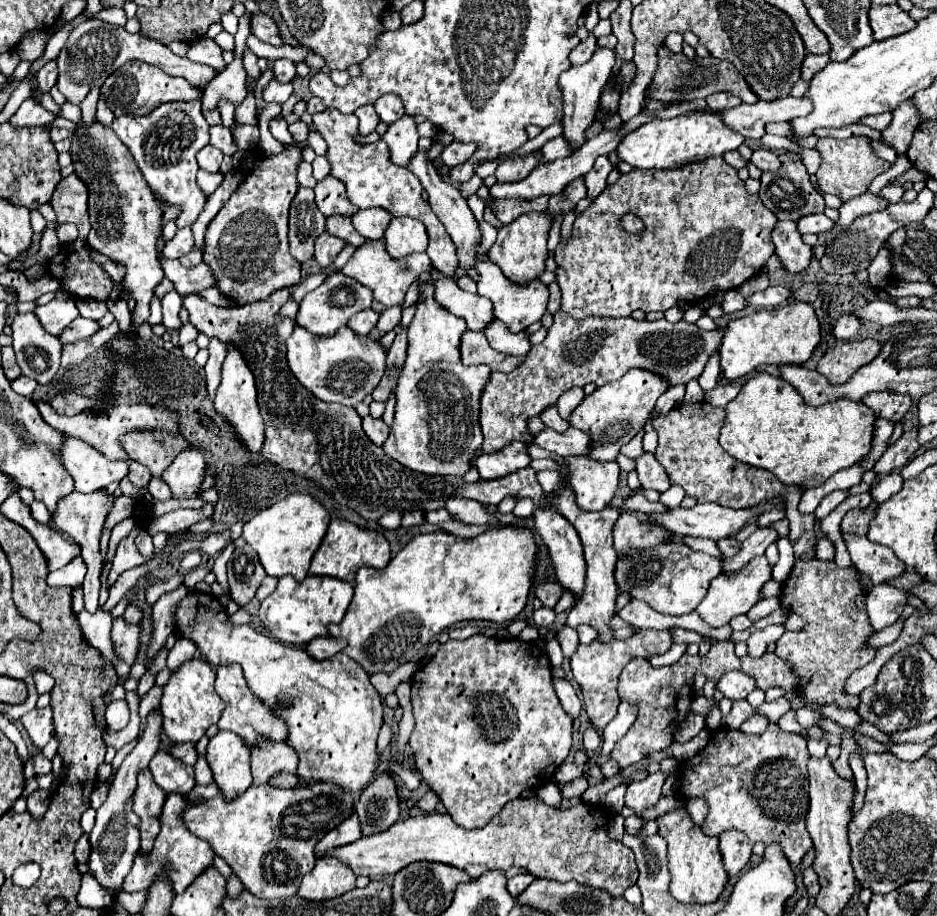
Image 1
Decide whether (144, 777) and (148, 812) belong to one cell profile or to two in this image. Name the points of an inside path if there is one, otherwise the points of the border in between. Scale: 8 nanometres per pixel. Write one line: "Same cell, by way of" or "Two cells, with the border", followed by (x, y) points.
Same cell, by way of (153, 809)

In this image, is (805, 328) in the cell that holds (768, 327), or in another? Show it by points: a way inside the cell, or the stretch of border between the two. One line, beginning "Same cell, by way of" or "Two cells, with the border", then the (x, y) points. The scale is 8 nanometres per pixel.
Same cell, by way of (787, 324)

